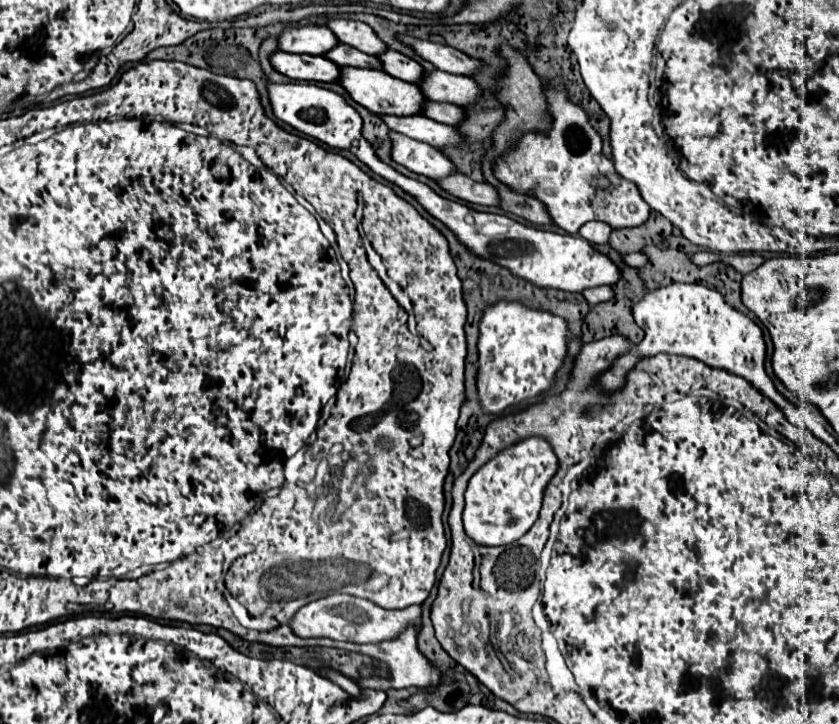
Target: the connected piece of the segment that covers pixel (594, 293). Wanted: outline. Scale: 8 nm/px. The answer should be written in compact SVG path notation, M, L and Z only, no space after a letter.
M593 287L593 289L583 291L583 297L591 303L591 306L595 306L595 301L615 299L615 291L613 291L613 287Z

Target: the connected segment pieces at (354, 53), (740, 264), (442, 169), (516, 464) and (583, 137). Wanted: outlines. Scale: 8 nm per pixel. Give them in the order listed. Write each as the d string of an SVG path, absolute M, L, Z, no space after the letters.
M339 45L337 49L333 49L333 53L327 53L325 57L329 57L331 61L337 61L337 65L341 67L359 67L359 69L383 69L379 57L361 53L359 49L353 49L351 45Z
M729 255L729 257L723 257L723 261L745 275L745 273L751 273L757 267L761 267L765 259L761 255Z
M391 133L391 141L393 141L391 151L393 159L419 175L439 181L457 173L455 163L435 147L413 141L411 137L405 137L401 133Z
M527 437L493 457L493 461L485 463L485 467L471 477L465 491L463 525L467 537L489 547L509 545L523 537L539 515L543 489L555 471L557 457L551 445L541 437Z
M557 85L555 91L545 89L545 95L553 115L551 131L547 135L523 135L517 149L497 161L497 179L541 199L553 223L569 233L577 233L583 223L593 219L605 221L613 229L645 223L651 213L649 205L645 205L637 187L617 175L613 163L603 157L601 137L589 125L583 109L567 101L561 85Z

